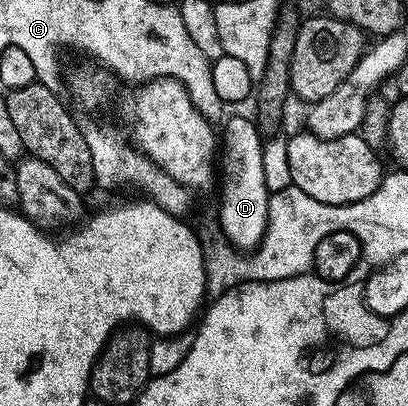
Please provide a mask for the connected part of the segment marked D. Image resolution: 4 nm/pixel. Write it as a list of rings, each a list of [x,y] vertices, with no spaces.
[[[230,117],[226,126],[220,129],[220,185],[222,194],[218,197],[218,225],[222,228],[221,236],[238,251],[254,251],[265,237],[268,227],[268,205],[270,191],[264,179],[264,146],[259,126],[246,117]]]

